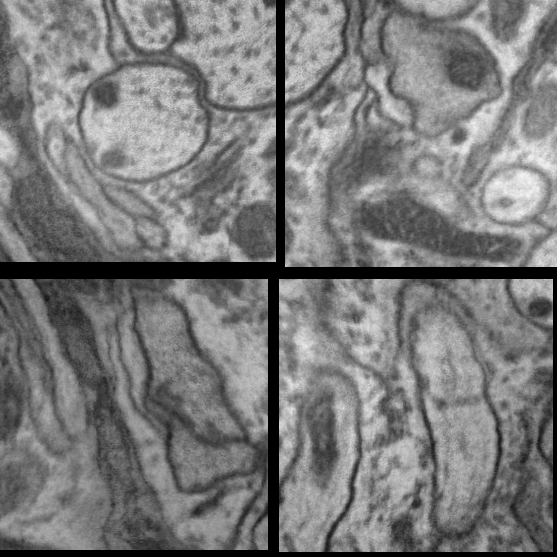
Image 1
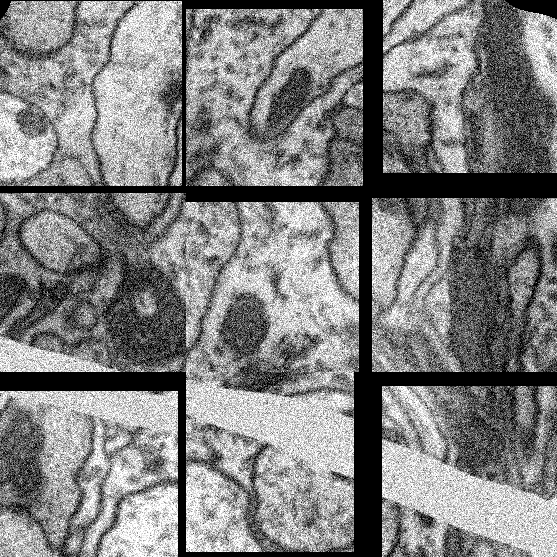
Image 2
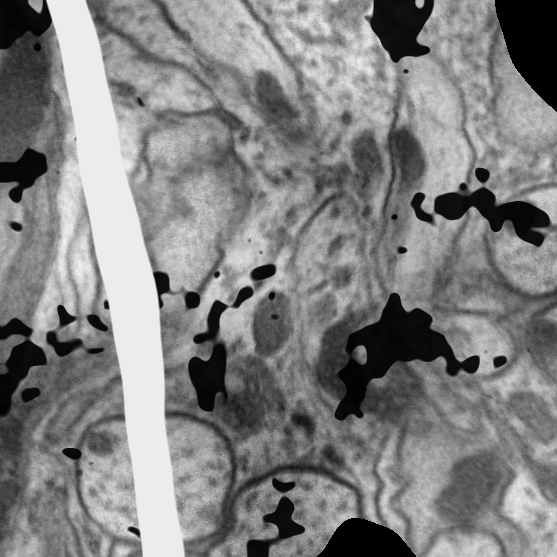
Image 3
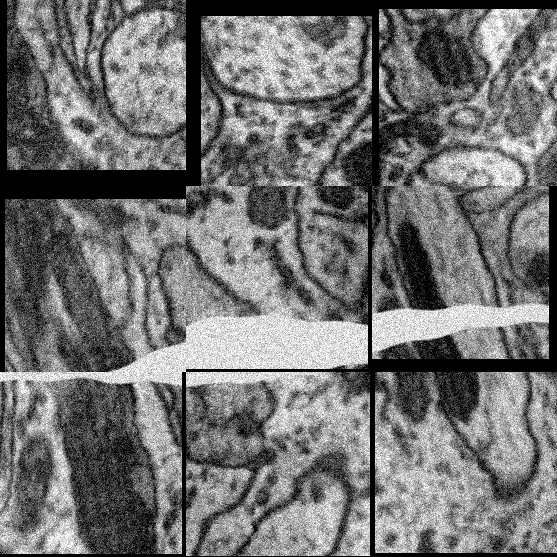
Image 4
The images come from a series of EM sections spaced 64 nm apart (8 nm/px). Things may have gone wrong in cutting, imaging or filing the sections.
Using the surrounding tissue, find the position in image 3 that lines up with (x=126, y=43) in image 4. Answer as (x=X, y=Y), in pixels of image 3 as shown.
(x=107, y=513)

